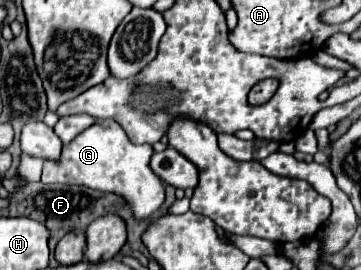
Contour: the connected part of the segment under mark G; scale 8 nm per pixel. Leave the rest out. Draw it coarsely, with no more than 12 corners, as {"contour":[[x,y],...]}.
{"contour":[[95,121],[43,161],[41,183],[125,197],[135,217],[163,205],[153,147]]}

